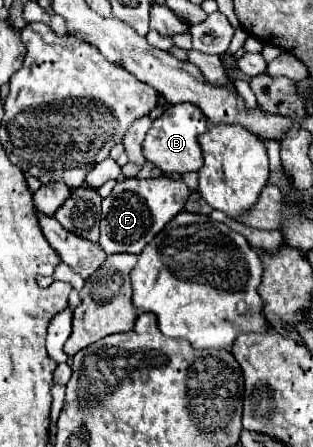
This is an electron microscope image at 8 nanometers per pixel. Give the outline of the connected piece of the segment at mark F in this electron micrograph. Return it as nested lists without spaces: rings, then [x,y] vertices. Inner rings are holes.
[[[127,178],[117,182],[107,198],[103,198],[103,218],[101,218],[101,238],[99,246],[107,254],[139,254],[147,242],[157,236],[163,226],[183,210],[187,202],[189,188],[183,180],[171,178]]]

